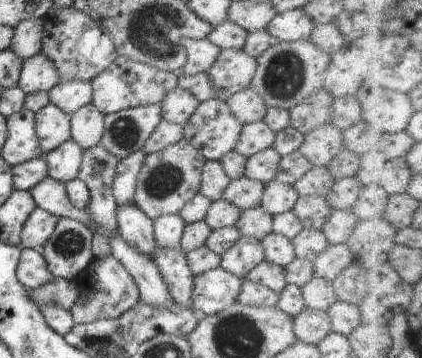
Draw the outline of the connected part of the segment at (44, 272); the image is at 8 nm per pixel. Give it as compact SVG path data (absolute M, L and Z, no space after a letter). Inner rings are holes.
M21 249L20 258L16 266L16 278L25 289L34 289L54 280L46 268L46 262L39 250Z

